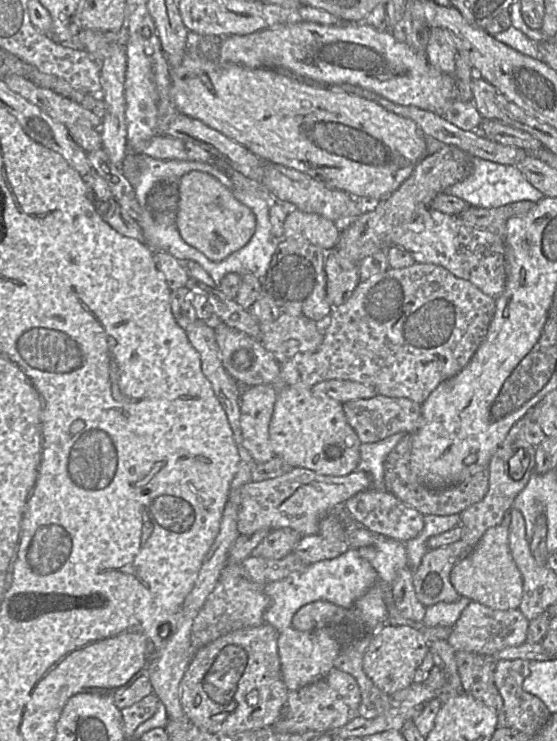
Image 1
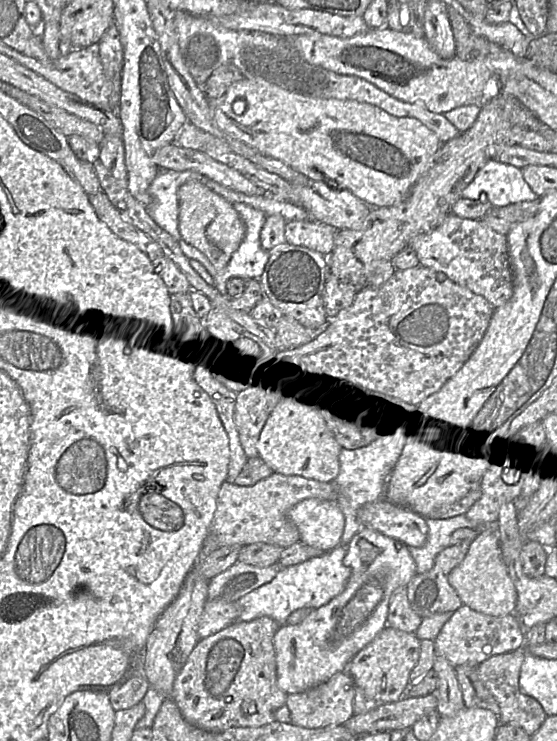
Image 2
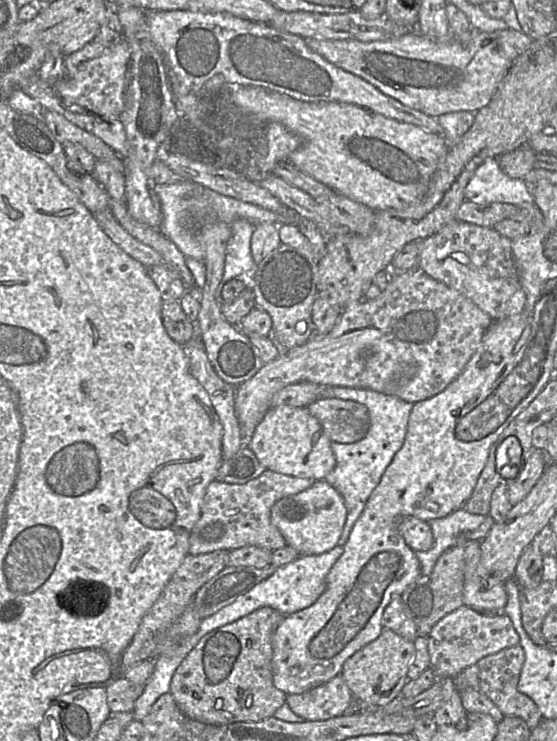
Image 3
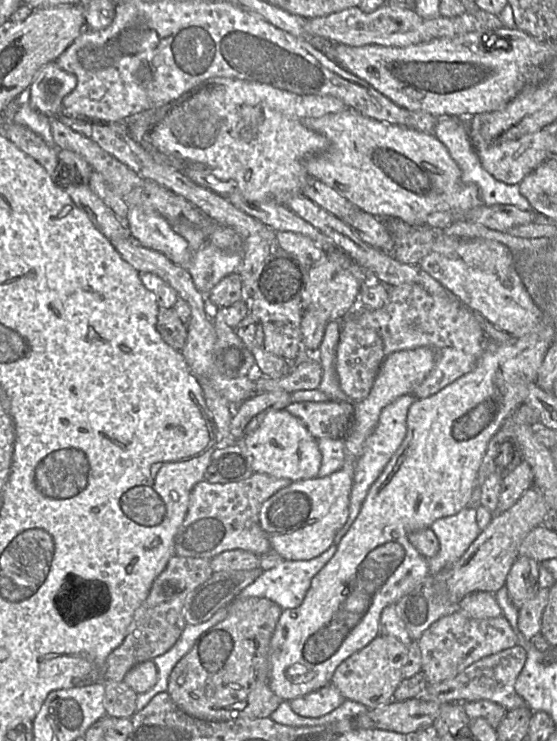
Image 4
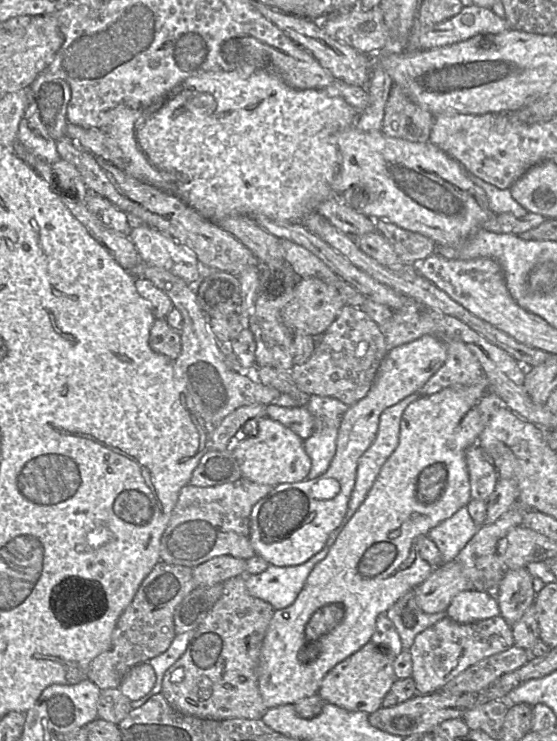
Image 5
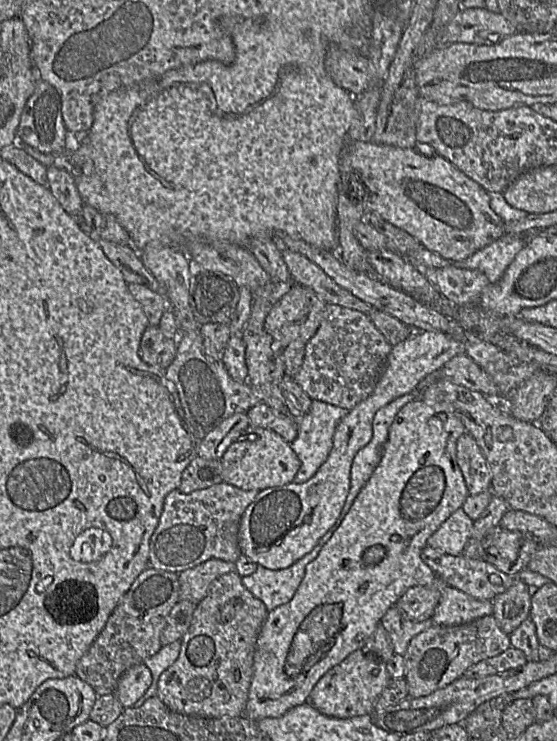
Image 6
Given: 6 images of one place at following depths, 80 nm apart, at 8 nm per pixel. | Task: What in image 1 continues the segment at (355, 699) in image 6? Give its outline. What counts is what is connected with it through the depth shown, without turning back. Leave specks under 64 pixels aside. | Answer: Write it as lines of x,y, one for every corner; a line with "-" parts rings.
387,623
372,635
363,656
363,670
376,687
391,696
412,683
414,672
428,651
429,643
423,630

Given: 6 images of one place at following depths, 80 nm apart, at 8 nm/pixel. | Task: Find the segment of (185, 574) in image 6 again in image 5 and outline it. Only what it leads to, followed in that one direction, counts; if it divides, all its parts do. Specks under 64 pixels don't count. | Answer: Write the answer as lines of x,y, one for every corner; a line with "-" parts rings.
222,555
192,568
192,575
196,587
213,586
232,577
244,576
245,568
246,560

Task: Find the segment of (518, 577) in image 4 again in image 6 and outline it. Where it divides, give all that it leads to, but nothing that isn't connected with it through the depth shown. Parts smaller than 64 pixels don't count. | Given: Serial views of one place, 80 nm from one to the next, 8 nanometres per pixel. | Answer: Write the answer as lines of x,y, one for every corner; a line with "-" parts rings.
517,577
509,589
494,597
492,615
503,632
511,635
529,617
531,597
529,585

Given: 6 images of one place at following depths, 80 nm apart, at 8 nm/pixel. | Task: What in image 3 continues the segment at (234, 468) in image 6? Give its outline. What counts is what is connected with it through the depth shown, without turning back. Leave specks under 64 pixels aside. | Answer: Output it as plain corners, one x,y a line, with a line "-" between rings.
281,405
267,411
246,446
266,470
318,481
325,480
335,466
331,442
307,407

